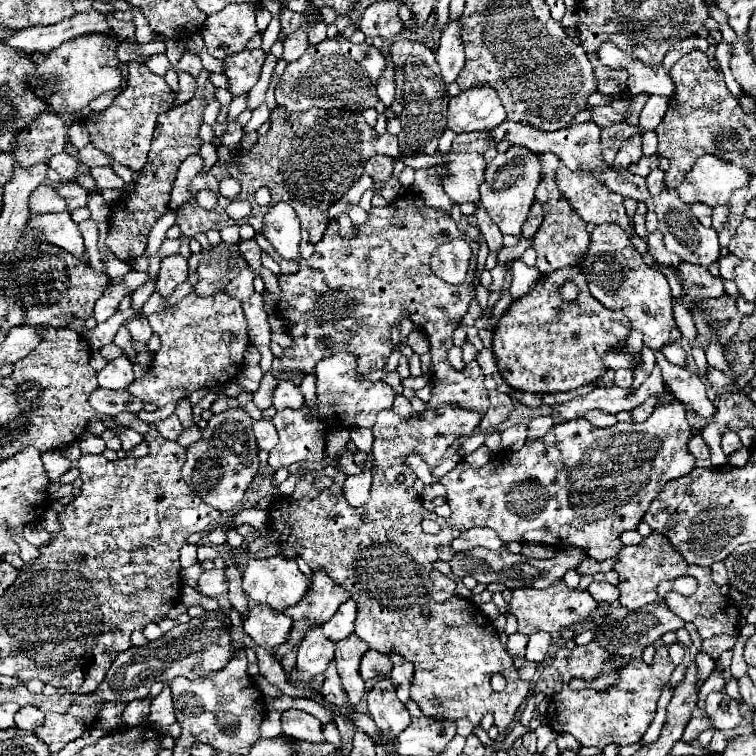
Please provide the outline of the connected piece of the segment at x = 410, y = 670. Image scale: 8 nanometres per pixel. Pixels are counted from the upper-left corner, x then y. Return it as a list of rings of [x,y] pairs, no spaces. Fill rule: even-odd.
[[[392,654],[390,656],[392,660],[392,674],[390,674],[390,680],[396,688],[396,694],[398,694],[398,700],[402,704],[406,704],[410,700],[410,684],[412,684],[412,674],[414,674],[414,666],[402,658],[400,654]]]

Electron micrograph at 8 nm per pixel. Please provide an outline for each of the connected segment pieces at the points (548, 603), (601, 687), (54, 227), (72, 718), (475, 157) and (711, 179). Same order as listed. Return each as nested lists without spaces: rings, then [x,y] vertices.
[[[564,580],[554,582],[544,590],[536,588],[516,588],[512,592],[510,612],[518,620],[520,634],[534,634],[534,632],[560,632],[562,628],[570,628],[574,624],[584,622],[588,614],[592,614],[592,596],[582,590],[570,590]]]
[[[644,606],[642,610],[628,610],[628,608],[614,608],[608,614],[604,614],[604,618],[598,622],[596,632],[594,632],[594,640],[598,640],[602,644],[602,648],[606,652],[610,652],[616,660],[612,662],[612,668],[604,668],[600,672],[600,676],[588,684],[588,688],[598,690],[598,692],[606,692],[610,686],[614,686],[618,682],[618,672],[622,670],[622,666],[626,664],[626,660],[640,660],[642,652],[646,646],[658,642],[666,632],[676,632],[680,628],[684,628],[684,620],[678,618],[674,612],[670,612],[666,606]]]
[[[62,212],[62,214],[36,214],[36,216],[30,218],[28,228],[42,232],[44,238],[50,244],[60,246],[60,248],[68,250],[74,256],[80,256],[80,258],[86,256],[82,234],[80,234],[78,226],[74,224],[74,220],[70,218],[70,212]]]
[[[70,706],[68,714],[50,712],[50,714],[46,714],[44,724],[38,730],[34,730],[34,736],[40,738],[48,746],[50,754],[56,754],[68,742],[82,736],[94,724],[98,710],[100,710],[100,706],[96,706],[96,708]]]
[[[450,152],[446,174],[440,176],[440,166],[428,168],[428,174],[440,180],[444,192],[450,196],[454,204],[462,204],[462,202],[478,204],[480,202],[478,186],[482,184],[484,168],[486,162],[478,152],[466,152],[466,154]]]
[[[702,156],[698,158],[698,164],[694,164],[694,170],[686,174],[684,182],[676,188],[678,196],[686,204],[728,204],[732,190],[746,186],[750,180],[750,172],[734,166],[732,162],[726,162],[716,156]]]

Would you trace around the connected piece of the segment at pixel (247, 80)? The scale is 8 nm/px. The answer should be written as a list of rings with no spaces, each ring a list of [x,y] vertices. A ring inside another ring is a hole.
[[[260,48],[244,49],[238,54],[226,56],[224,74],[228,76],[228,92],[232,92],[232,96],[250,92],[252,86],[260,80],[264,60],[266,60],[266,52]]]

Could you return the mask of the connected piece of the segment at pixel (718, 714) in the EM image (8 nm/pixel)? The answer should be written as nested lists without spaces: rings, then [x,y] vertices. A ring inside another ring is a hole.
[[[712,692],[706,696],[706,712],[716,730],[732,730],[742,720],[742,706],[722,692]]]

